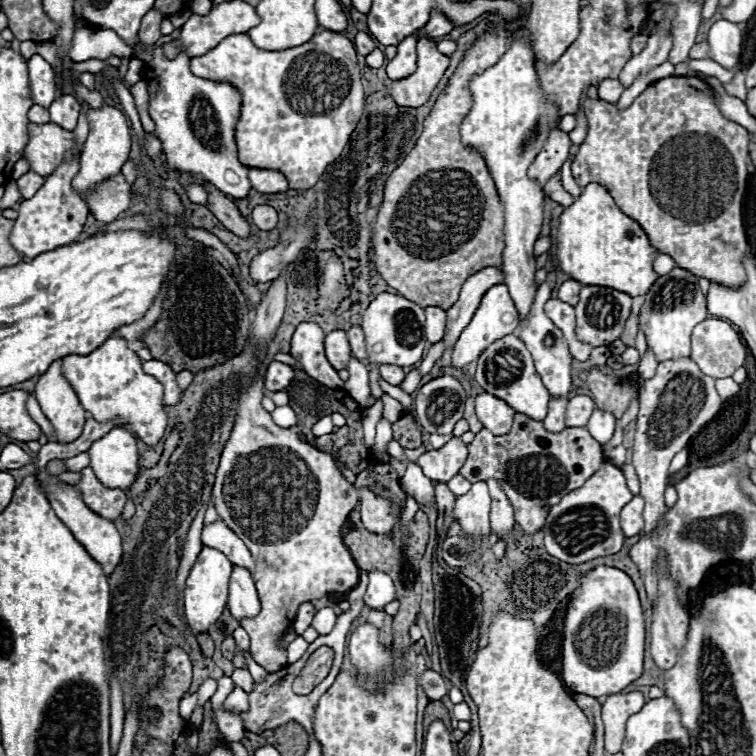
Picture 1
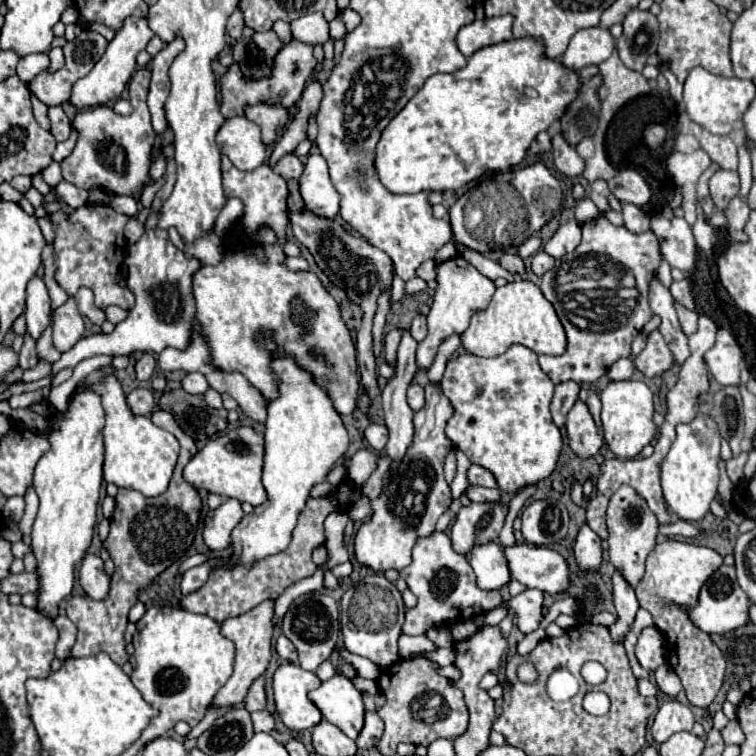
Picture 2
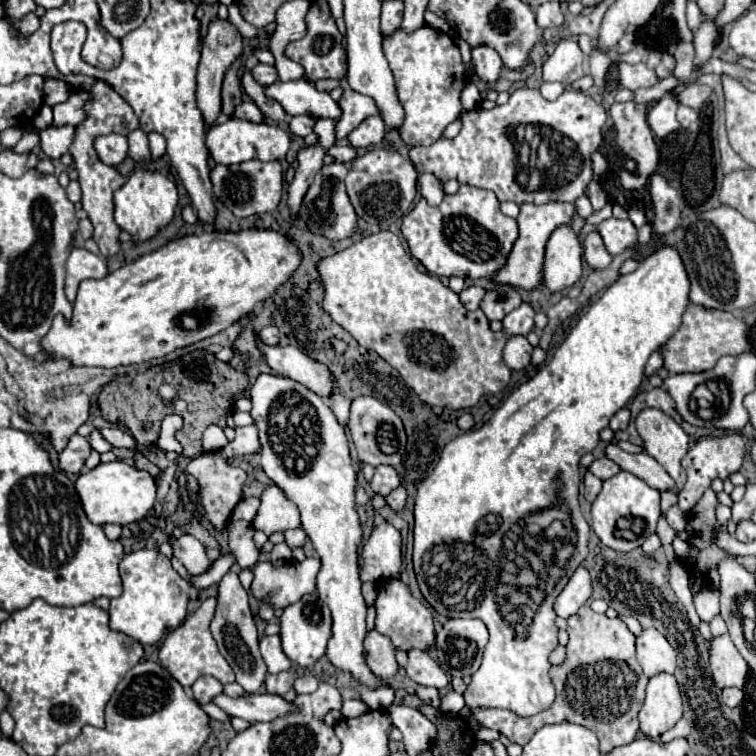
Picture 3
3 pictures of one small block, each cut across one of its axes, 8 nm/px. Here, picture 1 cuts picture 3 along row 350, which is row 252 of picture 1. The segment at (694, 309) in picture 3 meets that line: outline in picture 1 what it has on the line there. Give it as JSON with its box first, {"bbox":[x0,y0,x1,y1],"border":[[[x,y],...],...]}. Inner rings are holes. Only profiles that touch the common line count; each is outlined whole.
{"bbox":[572,76,750,286],"border":[[[672,76],[650,84],[634,102],[618,110],[616,102],[582,96],[582,108],[588,116],[588,136],[572,162],[572,174],[578,186],[596,182],[604,186],[616,204],[634,218],[648,234],[652,246],[672,260],[710,282],[740,286],[746,280],[742,258],[748,250],[746,232],[742,224],[742,198],[746,190],[746,158],[750,134],[736,122],[726,120],[708,86],[698,78]]]}

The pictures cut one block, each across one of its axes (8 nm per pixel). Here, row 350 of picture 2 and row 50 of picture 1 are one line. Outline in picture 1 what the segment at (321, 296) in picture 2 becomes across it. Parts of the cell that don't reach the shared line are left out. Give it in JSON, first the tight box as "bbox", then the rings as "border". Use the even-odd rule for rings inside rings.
{"bbox":[190,30,364,190],"border":[[[322,30],[310,42],[282,52],[260,50],[250,36],[232,34],[204,56],[190,60],[192,72],[228,82],[242,96],[236,124],[238,158],[250,168],[280,170],[292,190],[312,188],[326,166],[340,158],[364,112],[362,74],[354,44],[342,34]]]}

